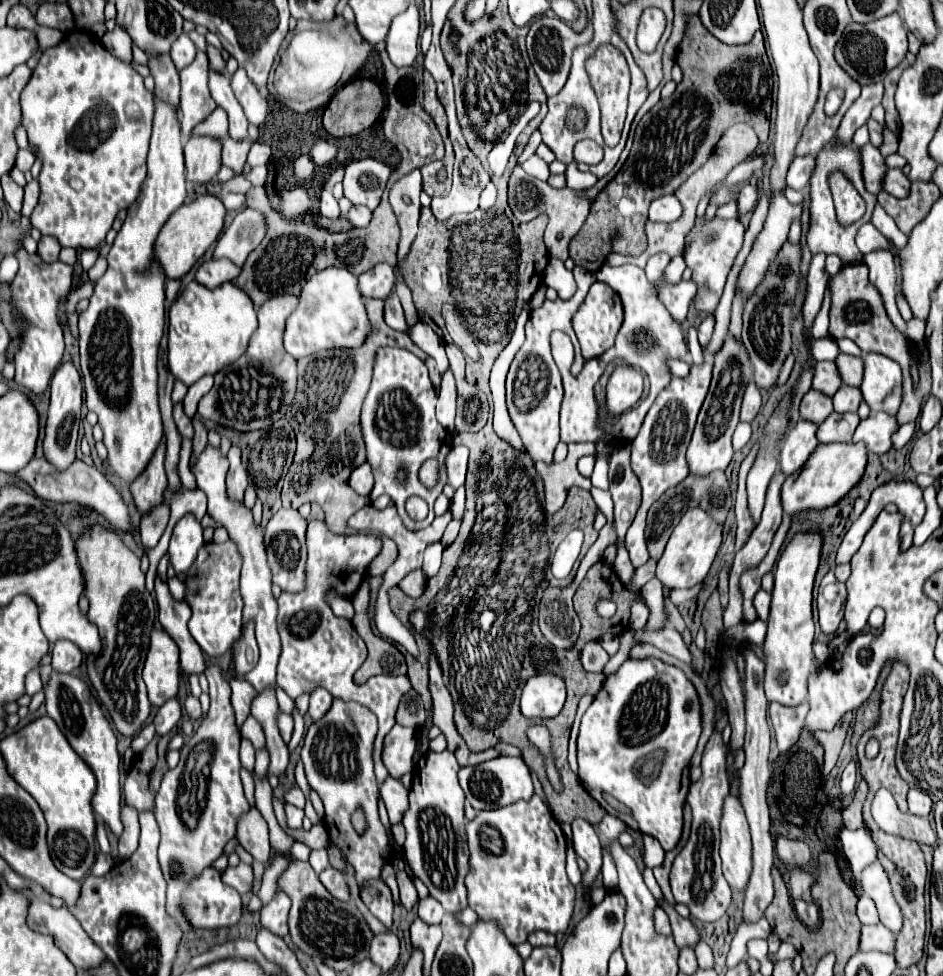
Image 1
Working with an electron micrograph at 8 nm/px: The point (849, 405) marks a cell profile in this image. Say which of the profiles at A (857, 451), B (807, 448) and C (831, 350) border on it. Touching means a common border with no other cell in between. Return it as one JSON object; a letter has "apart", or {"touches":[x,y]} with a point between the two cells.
{"A":"apart","B":"apart","C":"apart"}

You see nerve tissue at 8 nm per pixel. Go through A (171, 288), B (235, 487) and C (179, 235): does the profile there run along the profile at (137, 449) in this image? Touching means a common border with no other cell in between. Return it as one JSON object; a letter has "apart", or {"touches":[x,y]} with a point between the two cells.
{"A":{"touches":[164,291]},"B":"apart","C":{"touches":[156,240]}}

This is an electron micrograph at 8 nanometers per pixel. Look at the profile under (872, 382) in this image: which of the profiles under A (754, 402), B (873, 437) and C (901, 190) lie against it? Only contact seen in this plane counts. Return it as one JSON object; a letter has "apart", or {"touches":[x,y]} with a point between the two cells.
{"A":"apart","B":{"touches":[884,413]},"C":"apart"}

